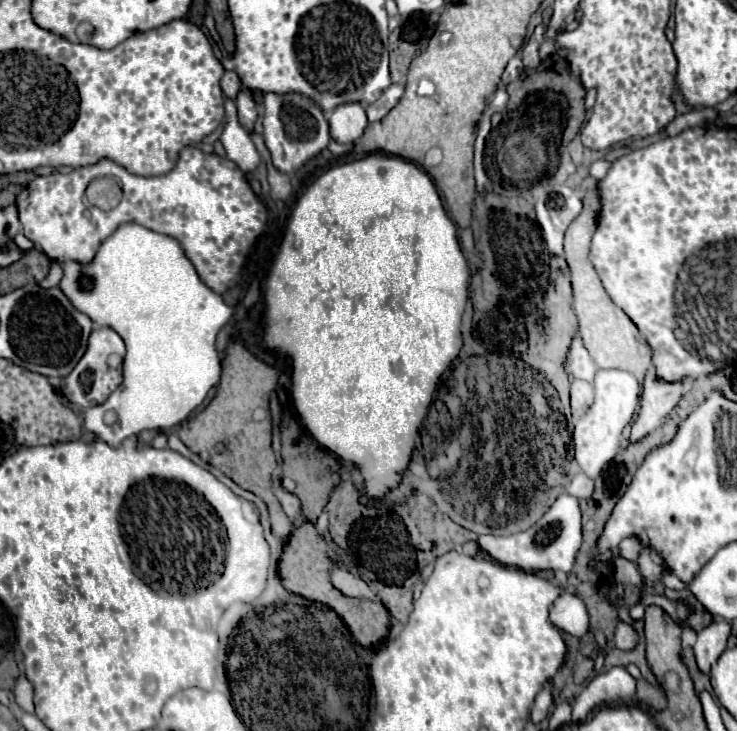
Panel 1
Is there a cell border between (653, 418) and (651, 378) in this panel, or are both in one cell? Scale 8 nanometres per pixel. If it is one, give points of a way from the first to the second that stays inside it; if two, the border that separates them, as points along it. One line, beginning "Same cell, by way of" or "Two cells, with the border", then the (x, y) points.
Same cell, by way of (653, 401)

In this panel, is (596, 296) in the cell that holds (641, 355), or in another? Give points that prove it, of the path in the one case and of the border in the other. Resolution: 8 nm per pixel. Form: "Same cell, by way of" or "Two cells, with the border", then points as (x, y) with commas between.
Same cell, by way of (617, 329)

